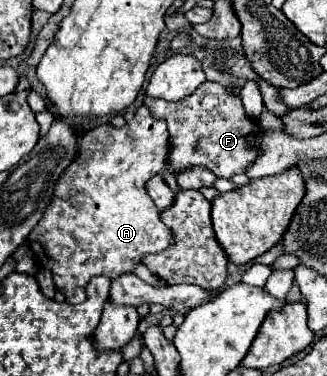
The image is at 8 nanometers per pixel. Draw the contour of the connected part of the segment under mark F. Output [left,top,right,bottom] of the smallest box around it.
[143,80,259,178]

